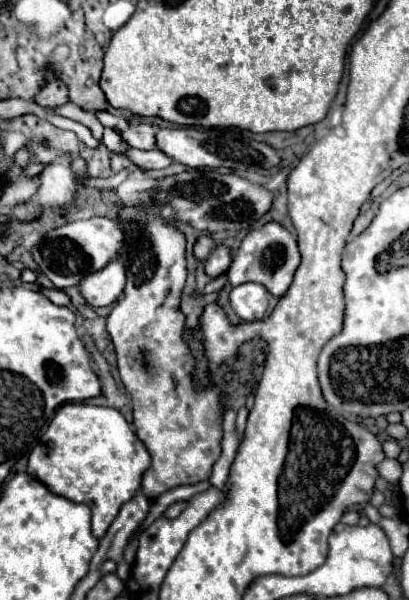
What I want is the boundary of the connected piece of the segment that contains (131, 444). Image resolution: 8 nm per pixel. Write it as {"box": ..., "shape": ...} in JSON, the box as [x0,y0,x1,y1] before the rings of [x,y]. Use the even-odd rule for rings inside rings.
{"box":[27,403,151,539],"shape":[[[65,403],[57,409],[49,429],[31,451],[27,469],[53,493],[77,503],[87,501],[93,513],[91,531],[97,539],[101,539],[111,521],[117,517],[121,505],[139,491],[141,477],[149,465],[151,457],[145,445],[117,409]]]}

